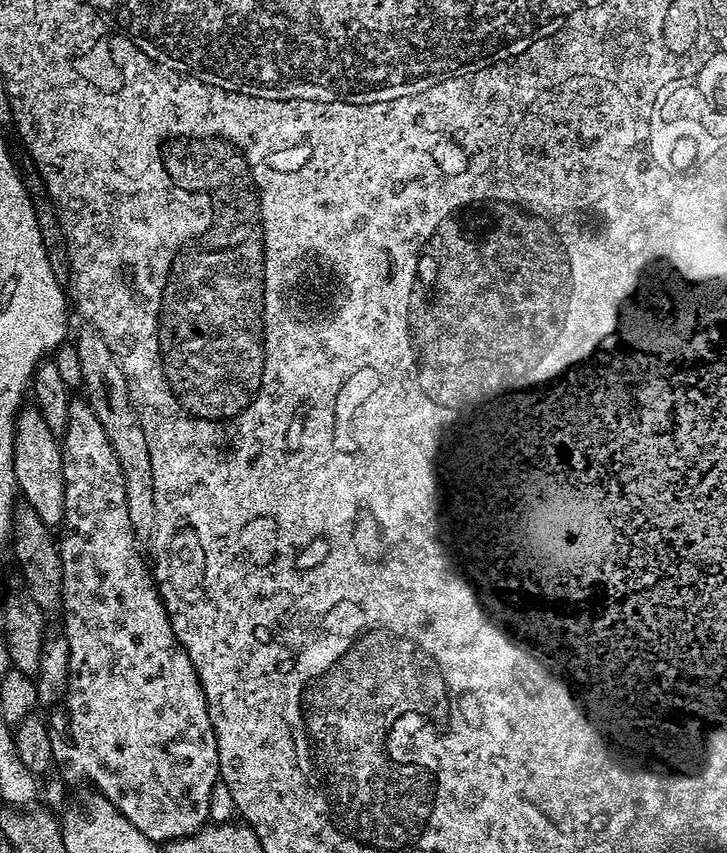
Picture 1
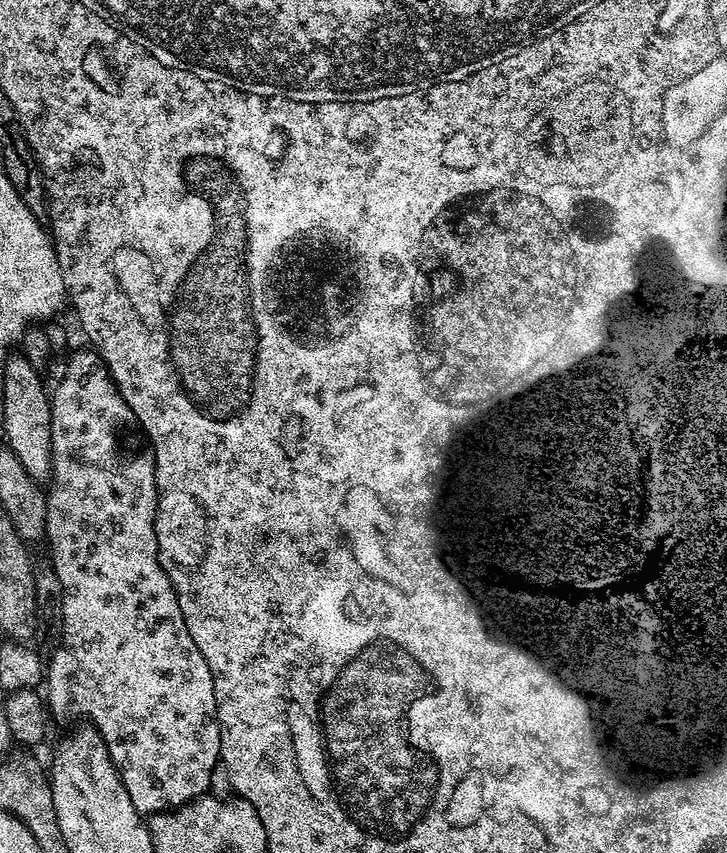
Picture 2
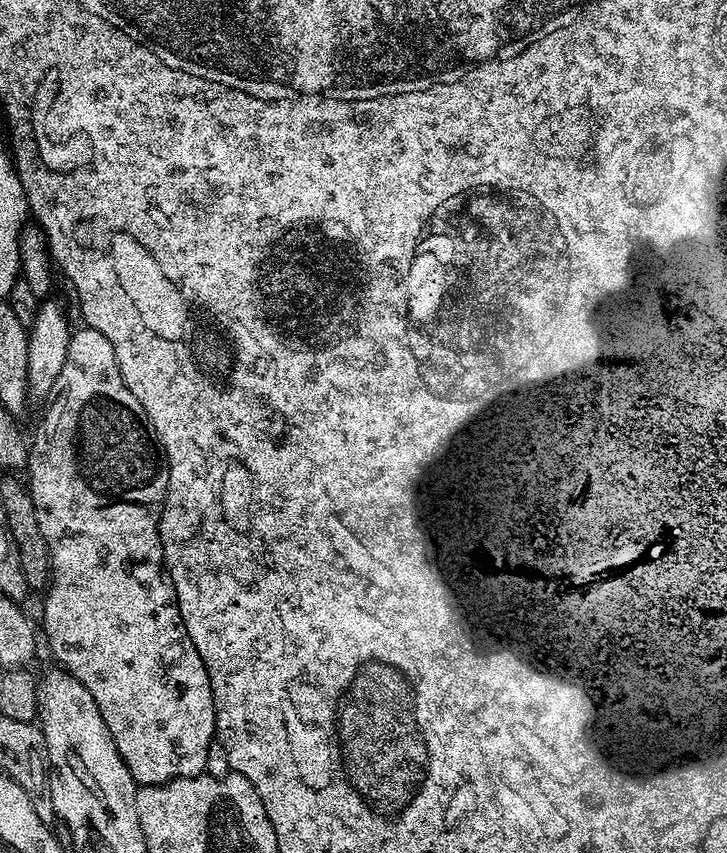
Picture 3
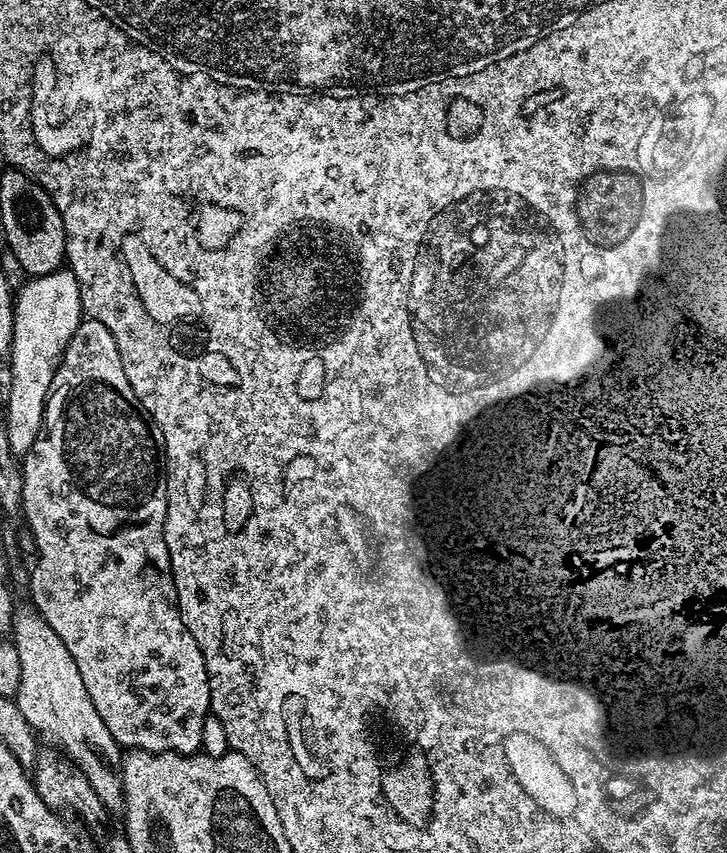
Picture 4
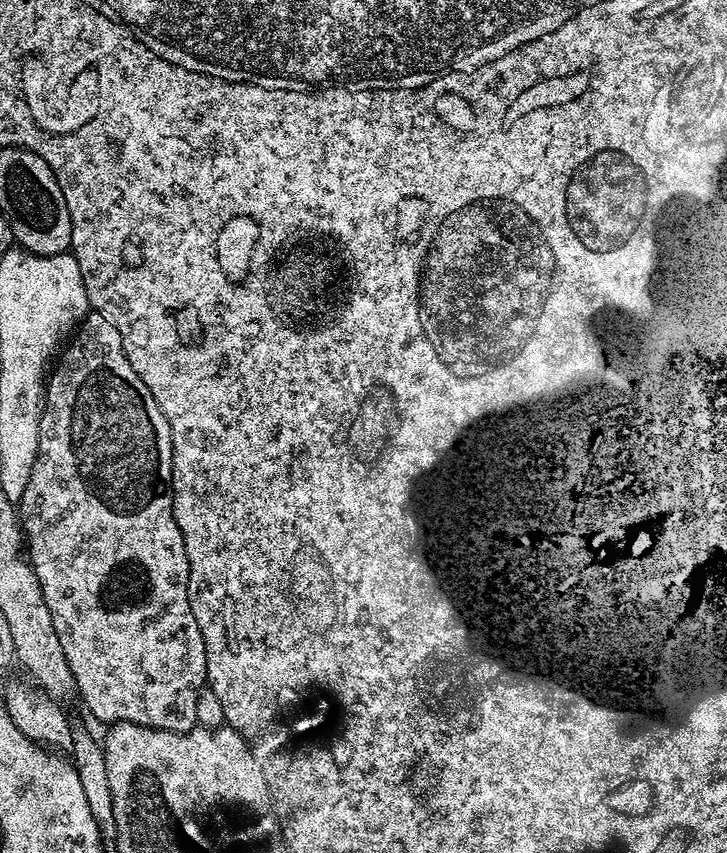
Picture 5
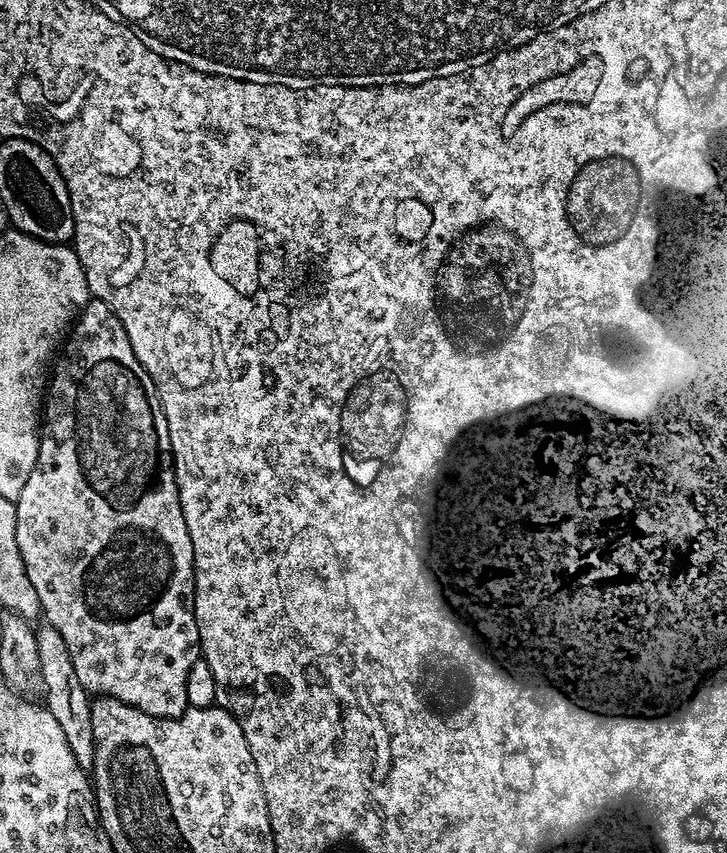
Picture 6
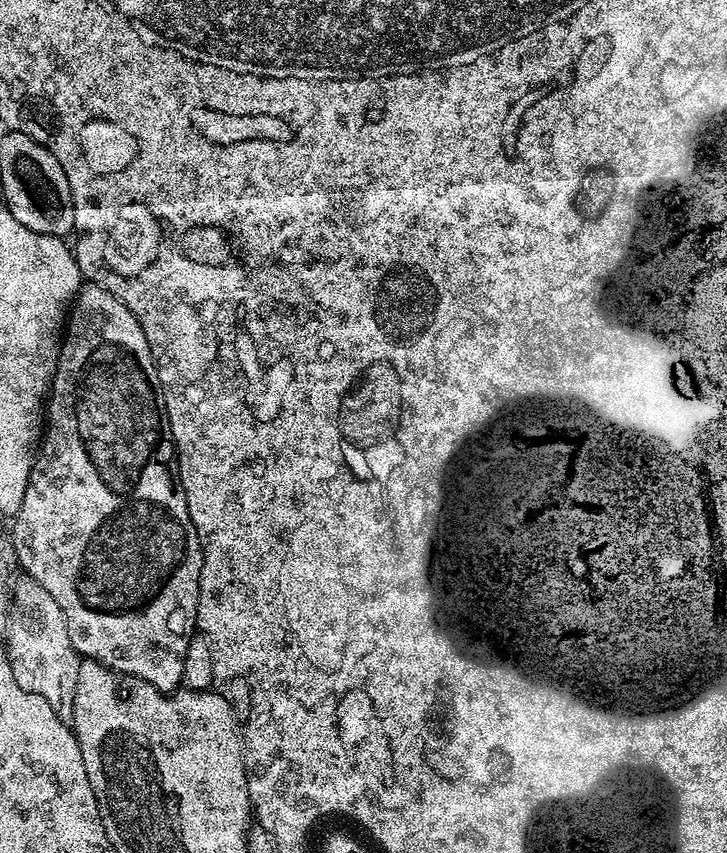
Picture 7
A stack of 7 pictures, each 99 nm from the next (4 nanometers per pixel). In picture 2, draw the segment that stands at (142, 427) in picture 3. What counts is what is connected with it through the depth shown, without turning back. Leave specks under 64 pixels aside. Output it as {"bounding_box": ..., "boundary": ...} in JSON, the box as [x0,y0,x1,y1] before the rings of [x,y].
{"bounding_box":[46,350,220,814],"boundary":[[[95,350],[88,352],[73,351],[67,357],[68,369],[56,388],[51,393],[52,402],[52,475],[46,488],[48,505],[46,506],[46,544],[52,547],[50,567],[58,574],[58,582],[62,582],[62,631],[56,653],[46,664],[46,704],[53,717],[63,712],[77,712],[80,716],[89,716],[91,727],[100,731],[106,750],[116,764],[116,771],[126,790],[130,794],[130,802],[142,814],[170,812],[199,800],[209,791],[210,772],[220,758],[220,724],[216,720],[216,699],[214,698],[214,682],[210,666],[206,666],[206,658],[194,646],[188,637],[186,622],[182,618],[182,610],[178,606],[178,598],[166,570],[162,570],[158,550],[156,549],[156,459],[152,456],[149,445],[142,435],[136,422],[136,415],[120,396],[112,375],[108,373],[104,359]]]}

